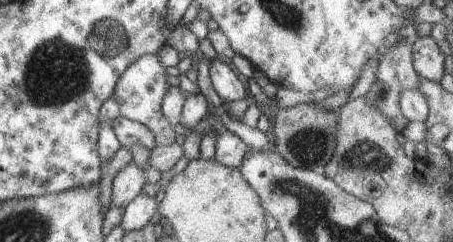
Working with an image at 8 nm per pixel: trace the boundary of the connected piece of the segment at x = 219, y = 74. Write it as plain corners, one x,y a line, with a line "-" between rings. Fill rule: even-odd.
215,58
209,62
209,65
212,86
223,101
237,101
248,95
245,83
227,63

